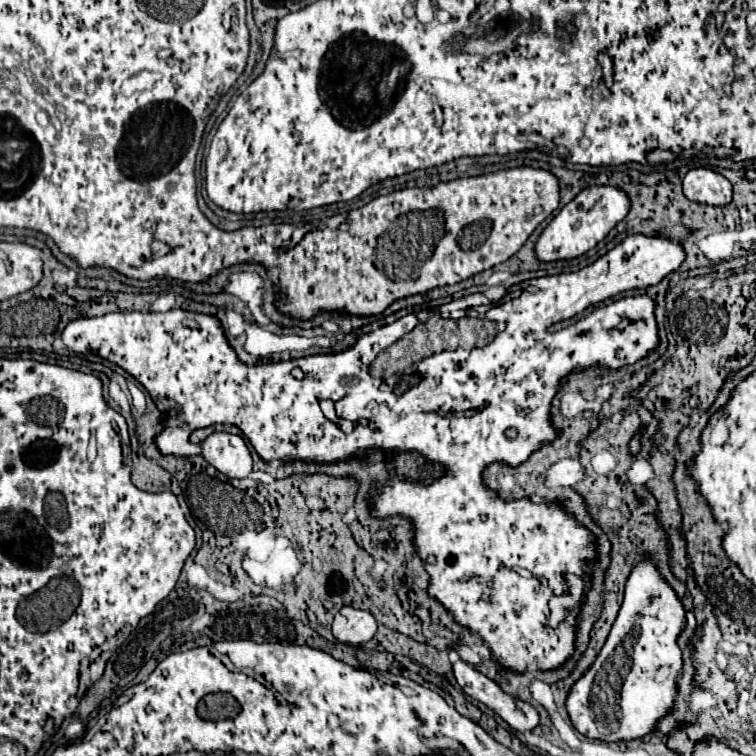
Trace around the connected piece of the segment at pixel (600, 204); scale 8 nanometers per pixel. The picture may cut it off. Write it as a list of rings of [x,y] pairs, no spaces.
[[[593,185],[583,189],[577,197],[573,197],[545,227],[537,241],[537,257],[541,261],[557,261],[557,259],[571,259],[587,253],[599,241],[607,237],[607,233],[625,219],[629,213],[629,197],[623,189],[613,185]]]

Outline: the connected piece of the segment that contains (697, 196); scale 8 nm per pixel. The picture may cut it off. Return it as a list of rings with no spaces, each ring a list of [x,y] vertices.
[[[697,167],[689,169],[683,177],[683,193],[687,199],[705,205],[727,205],[731,201],[733,187],[723,175],[707,167]]]

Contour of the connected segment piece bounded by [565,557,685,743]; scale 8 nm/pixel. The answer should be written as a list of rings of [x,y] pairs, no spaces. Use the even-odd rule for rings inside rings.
[[[645,557],[639,561],[639,565],[631,571],[627,587],[625,587],[625,599],[619,609],[619,615],[611,627],[611,633],[595,657],[593,665],[589,671],[577,679],[569,695],[565,699],[567,713],[571,717],[573,727],[583,733],[585,737],[599,739],[599,741],[629,741],[629,739],[639,739],[655,729],[657,719],[661,719],[675,701],[675,681],[681,671],[681,651],[677,647],[677,635],[681,633],[685,625],[685,611],[681,607],[679,597],[675,591],[661,579],[661,575],[655,571],[653,563]]]

